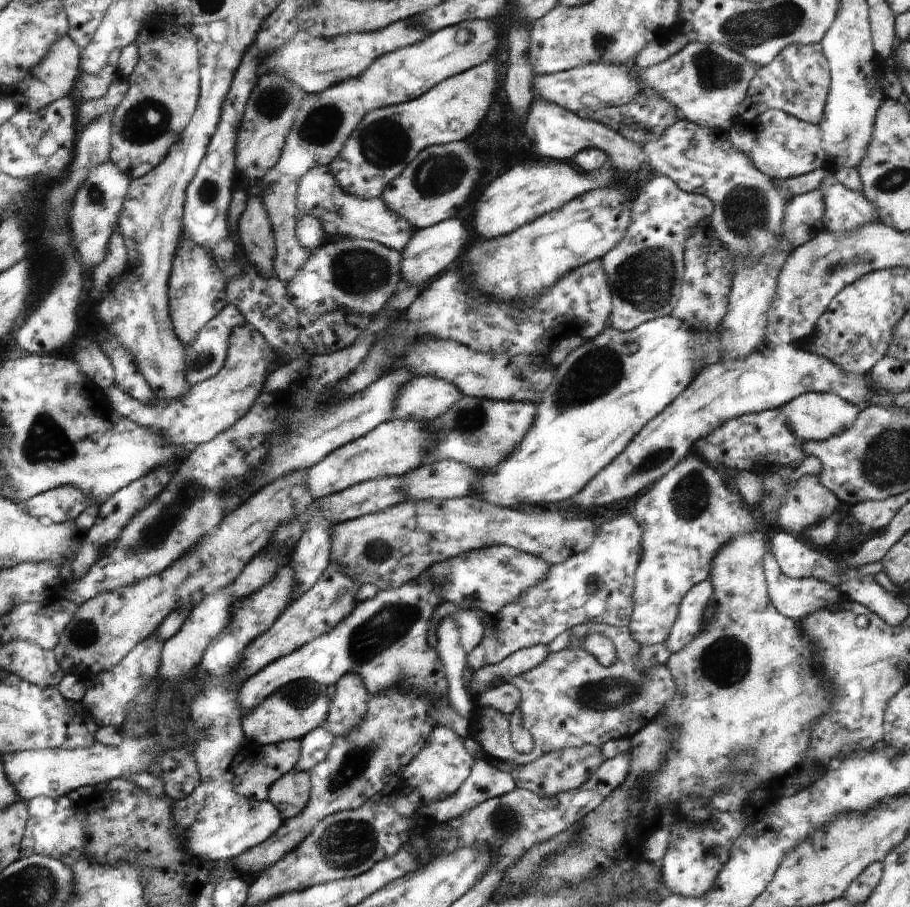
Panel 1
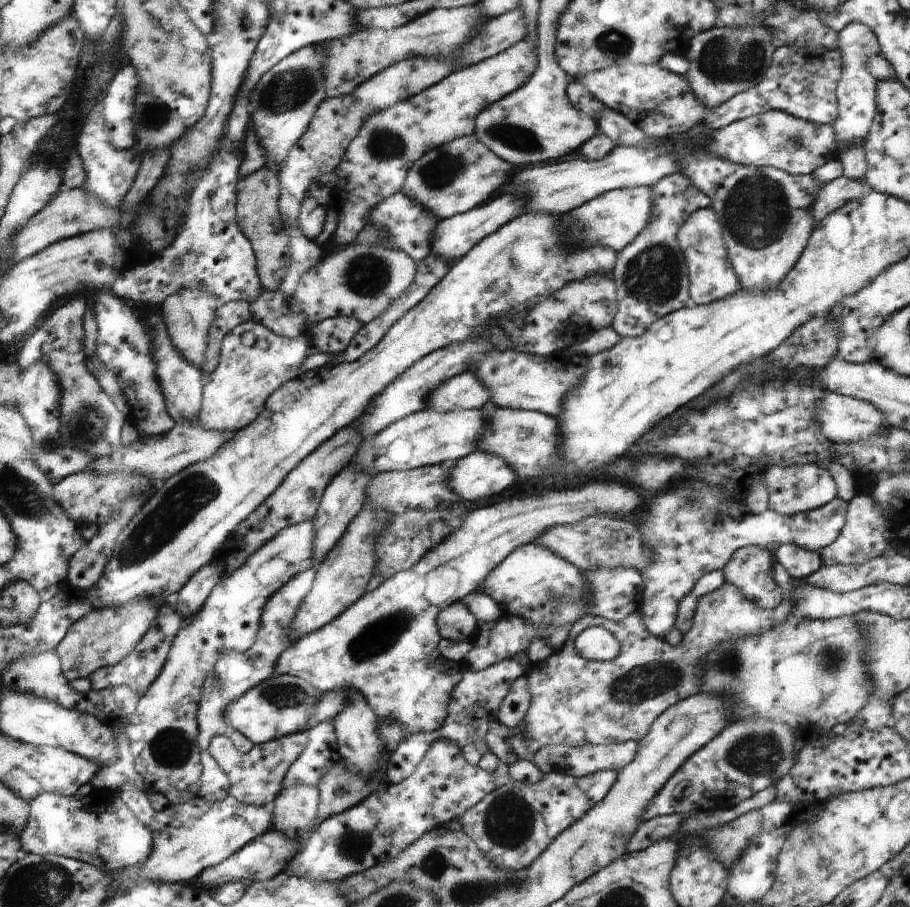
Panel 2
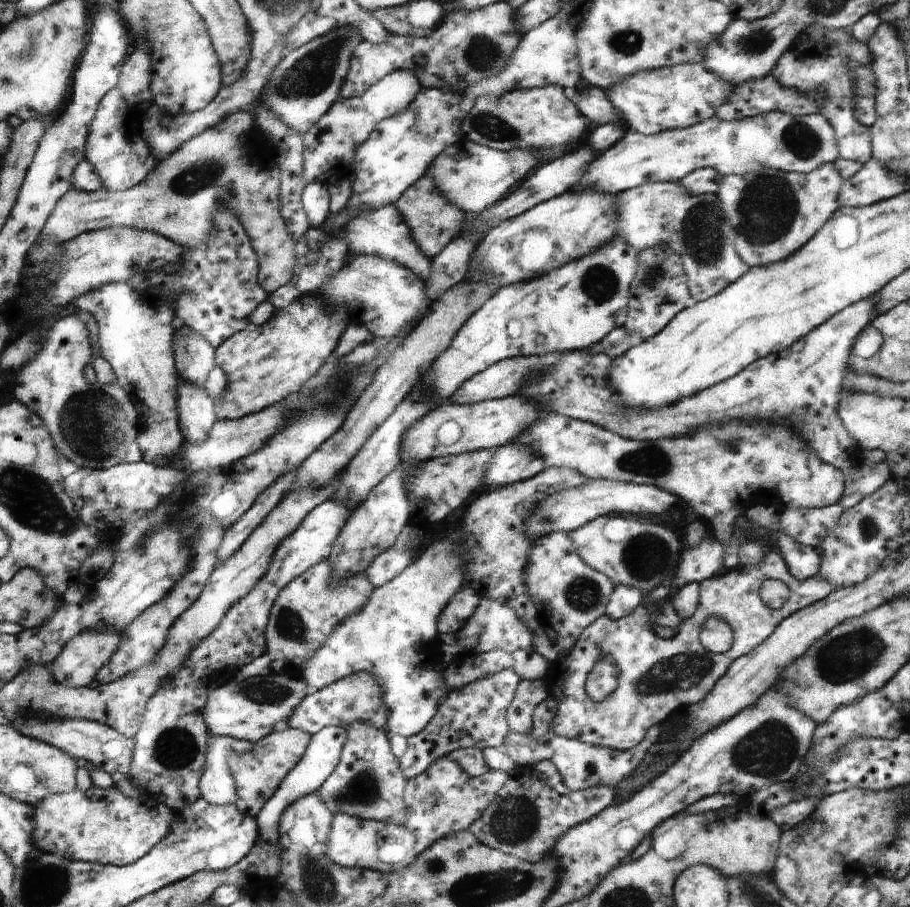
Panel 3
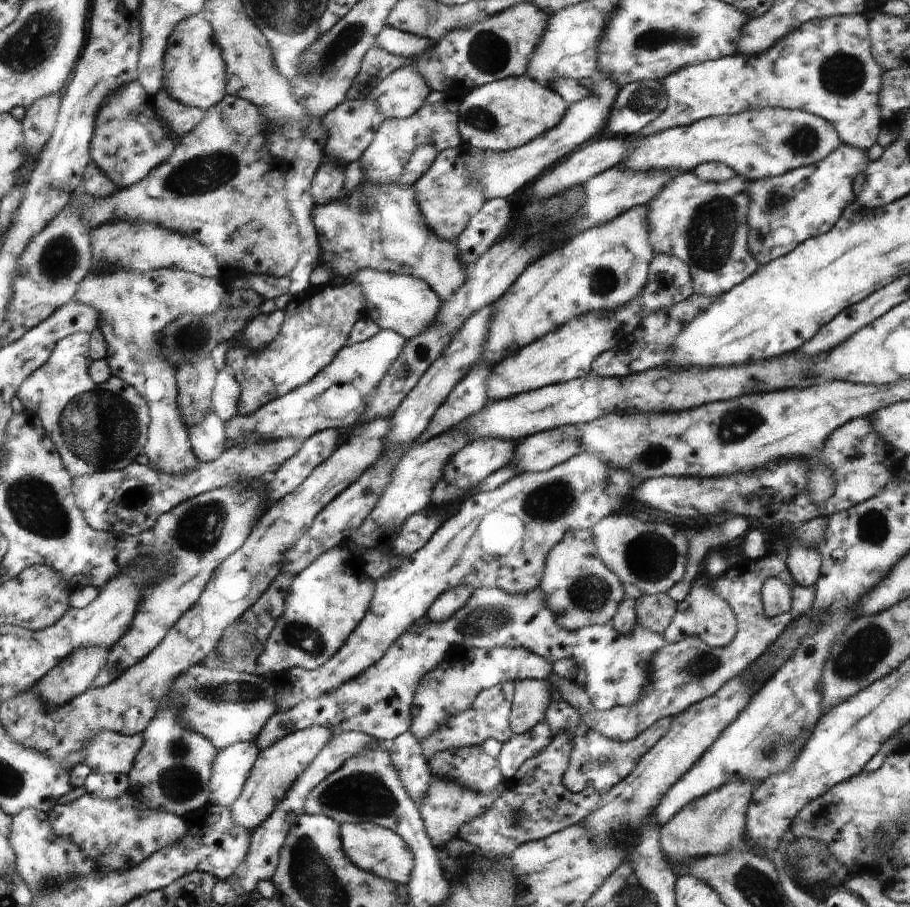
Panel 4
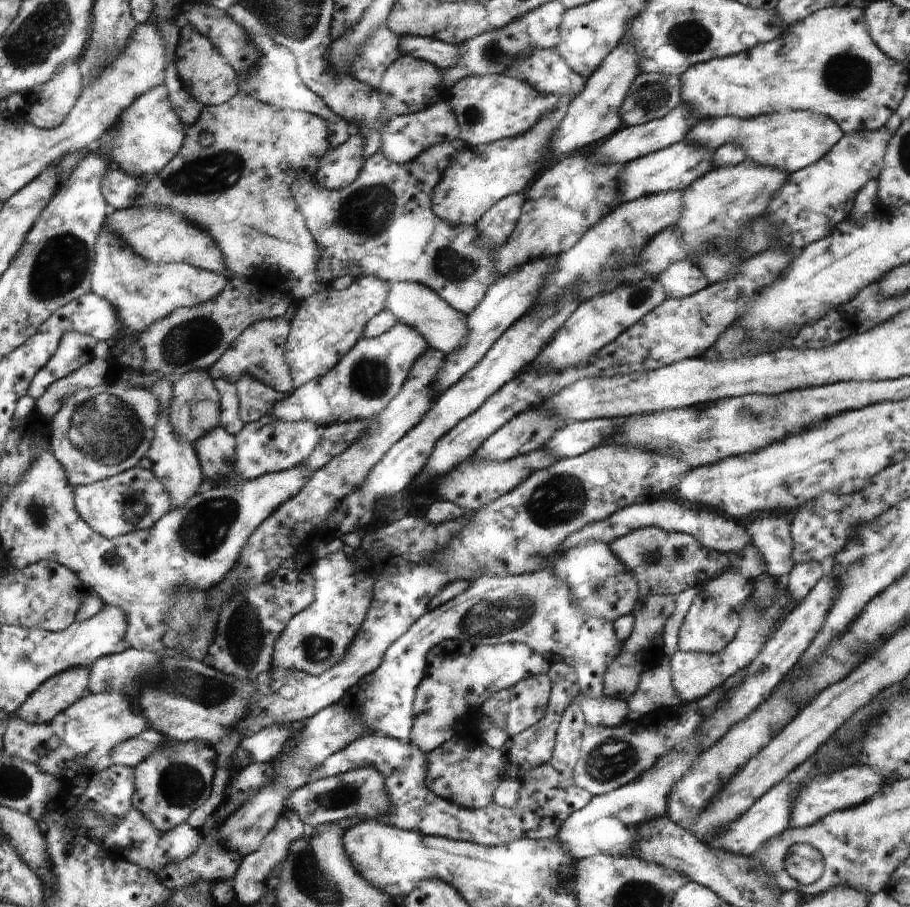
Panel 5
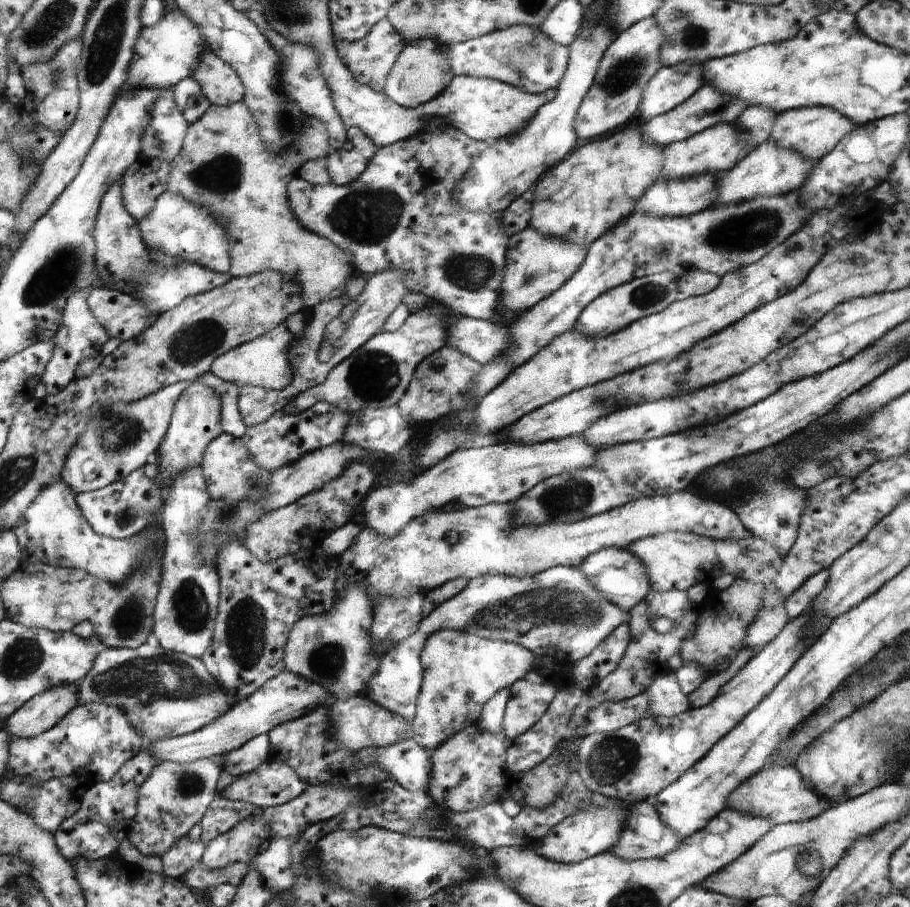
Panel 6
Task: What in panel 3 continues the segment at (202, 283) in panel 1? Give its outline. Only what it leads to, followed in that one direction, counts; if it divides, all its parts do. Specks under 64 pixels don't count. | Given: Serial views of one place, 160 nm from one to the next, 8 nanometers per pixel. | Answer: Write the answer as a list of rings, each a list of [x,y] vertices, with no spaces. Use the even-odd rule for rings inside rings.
[[[178,323],[174,336],[177,370],[180,378],[188,383],[205,386],[210,372],[217,366],[216,348],[198,331]]]

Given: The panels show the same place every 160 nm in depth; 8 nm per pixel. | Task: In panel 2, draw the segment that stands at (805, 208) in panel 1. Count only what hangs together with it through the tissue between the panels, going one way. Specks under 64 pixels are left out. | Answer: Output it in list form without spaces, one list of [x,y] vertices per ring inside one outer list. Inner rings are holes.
[[[842,175],[832,182],[826,183],[819,190],[811,207],[815,224],[847,202],[857,201],[863,196],[869,195],[872,191],[874,190],[870,183],[867,183],[864,178],[851,179]]]

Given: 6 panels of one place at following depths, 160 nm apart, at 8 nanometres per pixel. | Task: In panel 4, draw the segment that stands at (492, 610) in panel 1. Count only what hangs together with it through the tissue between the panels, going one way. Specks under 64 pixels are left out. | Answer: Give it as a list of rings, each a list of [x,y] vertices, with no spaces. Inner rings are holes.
[[[570,530],[562,542],[550,552],[540,588],[545,596],[550,594],[550,598],[546,598],[546,604],[550,606],[550,610],[554,610],[561,628],[567,631],[608,624],[626,598],[622,578],[602,560],[590,530]]]

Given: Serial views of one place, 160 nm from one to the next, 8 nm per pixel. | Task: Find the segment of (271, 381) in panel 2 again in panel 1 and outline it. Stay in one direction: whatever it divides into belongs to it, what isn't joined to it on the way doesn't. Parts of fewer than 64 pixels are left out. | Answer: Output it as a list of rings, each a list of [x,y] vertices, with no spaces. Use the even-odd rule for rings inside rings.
[[[247,322],[230,333],[224,368],[213,377],[190,385],[190,390],[184,397],[174,401],[155,398],[152,403],[141,403],[121,388],[114,390],[116,394],[112,394],[112,390],[106,390],[105,395],[112,400],[115,411],[124,418],[160,433],[173,445],[193,447],[212,441],[249,412],[264,391],[267,376],[270,374],[268,368],[277,360],[275,350],[261,331],[257,331]]]

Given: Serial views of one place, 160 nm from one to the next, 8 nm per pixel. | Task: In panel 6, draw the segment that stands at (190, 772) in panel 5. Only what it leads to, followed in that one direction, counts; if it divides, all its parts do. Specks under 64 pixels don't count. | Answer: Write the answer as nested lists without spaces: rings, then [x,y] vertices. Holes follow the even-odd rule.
[[[211,759],[194,760],[190,763],[160,761],[138,790],[138,813],[127,838],[130,844],[144,856],[154,854],[160,857],[166,854],[205,817],[214,798],[219,796],[218,782],[221,774],[220,766]]]

